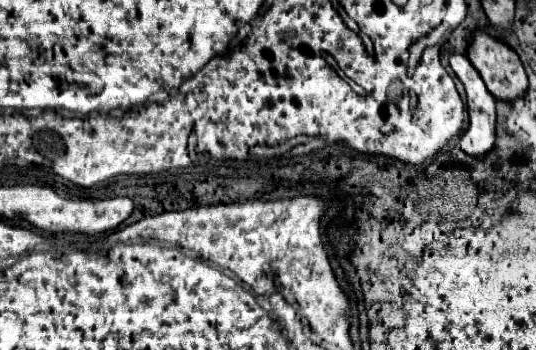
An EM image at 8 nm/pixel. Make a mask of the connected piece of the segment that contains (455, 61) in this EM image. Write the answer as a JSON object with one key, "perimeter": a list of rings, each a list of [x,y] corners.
{"perimeter":[[[454,54],[450,58],[450,66],[454,70],[454,74],[460,78],[460,82],[466,88],[466,96],[468,96],[468,116],[470,116],[470,128],[462,134],[460,138],[460,148],[472,156],[482,160],[494,146],[496,146],[496,98],[488,92],[484,80],[480,78],[478,70],[472,66],[472,62],[462,56],[462,54]]]}

